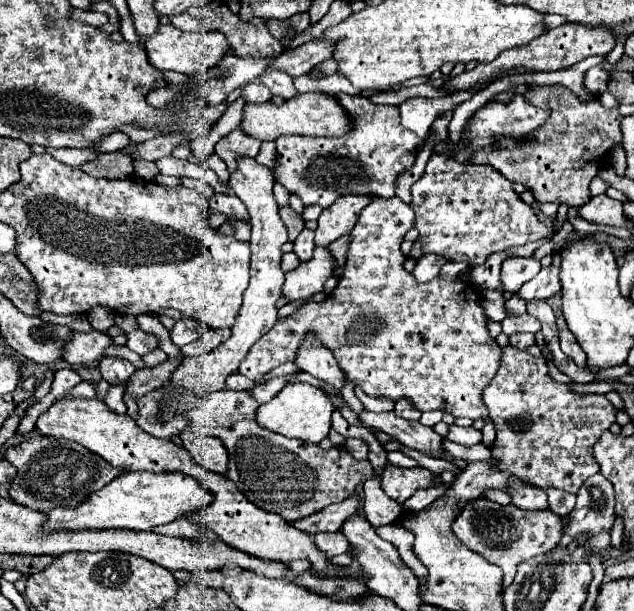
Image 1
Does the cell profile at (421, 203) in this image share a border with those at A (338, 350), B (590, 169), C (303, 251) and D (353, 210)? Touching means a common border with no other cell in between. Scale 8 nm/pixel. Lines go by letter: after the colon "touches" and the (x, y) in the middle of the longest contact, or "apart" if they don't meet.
A: touches (414, 214)
B: touches (492, 167)
C: apart
D: apart

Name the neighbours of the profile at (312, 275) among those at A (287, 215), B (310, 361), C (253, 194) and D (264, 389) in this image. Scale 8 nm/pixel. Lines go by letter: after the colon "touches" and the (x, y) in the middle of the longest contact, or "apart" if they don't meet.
A: apart
B: apart
C: touches (282, 284)
D: apart

